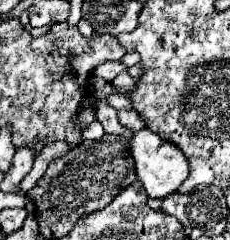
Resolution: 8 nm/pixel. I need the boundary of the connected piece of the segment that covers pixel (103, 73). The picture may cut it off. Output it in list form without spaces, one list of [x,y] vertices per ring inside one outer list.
[[[104,61],[104,65],[98,65],[98,69],[94,69],[94,75],[112,83],[112,79],[122,71],[126,71],[126,67],[120,61]]]

